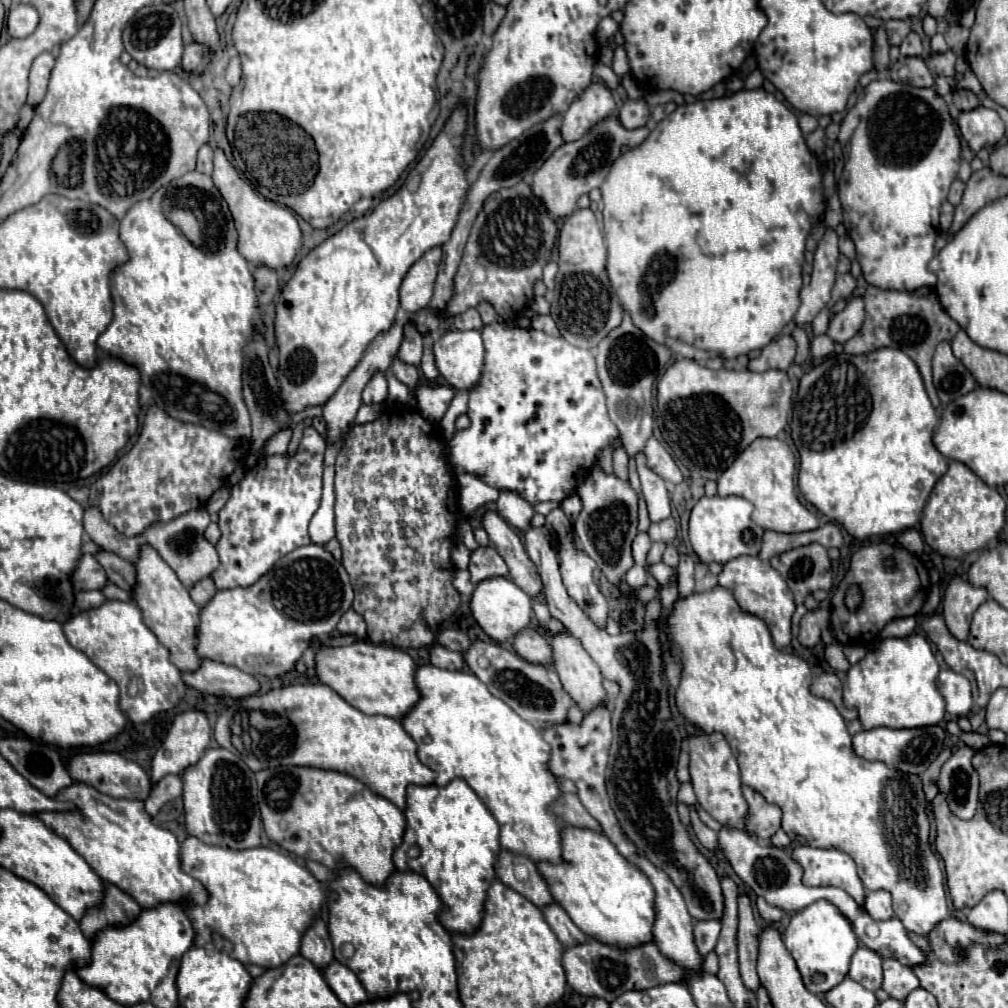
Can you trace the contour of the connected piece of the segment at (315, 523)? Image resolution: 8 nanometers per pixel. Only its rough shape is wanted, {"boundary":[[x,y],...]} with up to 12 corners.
{"boundary":[[341,442],[325,450],[323,498],[309,522],[311,542],[335,537],[335,456]]}

